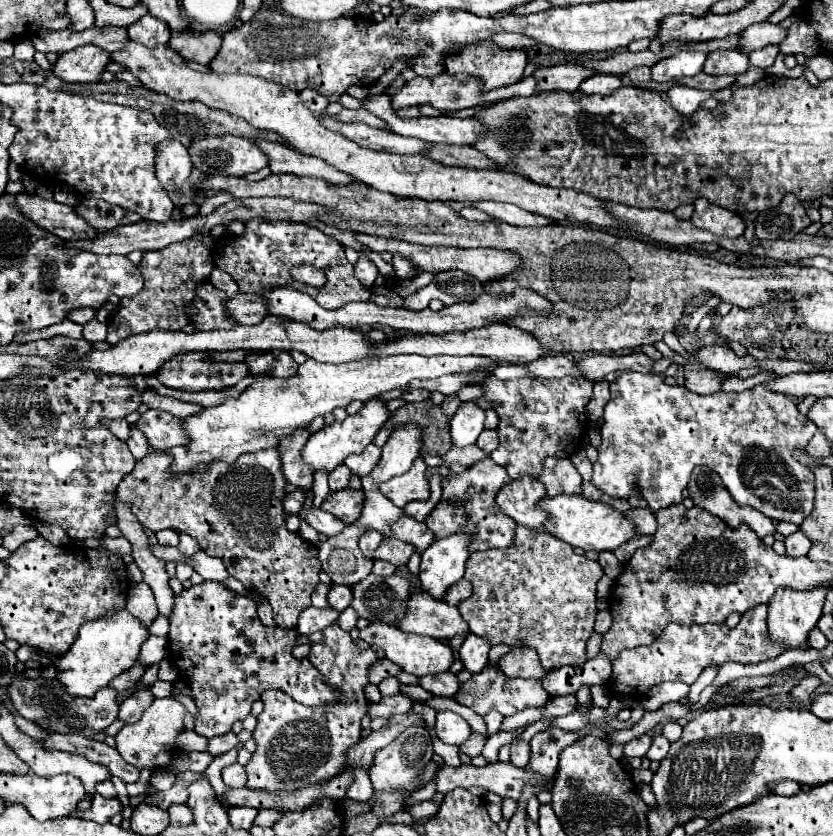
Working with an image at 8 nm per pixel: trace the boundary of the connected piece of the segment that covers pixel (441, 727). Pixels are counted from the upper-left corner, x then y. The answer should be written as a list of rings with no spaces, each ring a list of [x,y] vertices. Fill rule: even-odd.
[[[452,711],[437,712],[435,730],[438,739],[444,743],[450,743],[450,745],[462,745],[472,733],[470,725]]]

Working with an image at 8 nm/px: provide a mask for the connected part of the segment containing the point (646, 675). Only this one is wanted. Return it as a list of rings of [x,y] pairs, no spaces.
[[[754,607],[746,611],[746,615],[742,615],[740,623],[734,629],[730,629],[726,623],[718,625],[670,623],[664,627],[662,635],[654,639],[652,645],[622,651],[618,659],[612,661],[612,677],[608,681],[608,687],[622,697],[638,697],[644,695],[650,687],[664,681],[682,681],[686,685],[692,685],[698,679],[698,675],[710,665],[722,665],[726,661],[760,663],[766,659],[776,659],[784,651],[768,635],[766,611],[768,607]]]

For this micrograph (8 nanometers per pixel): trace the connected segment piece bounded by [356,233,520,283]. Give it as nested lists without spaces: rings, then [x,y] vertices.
[[[356,233],[356,239],[366,245],[368,249],[376,253],[392,253],[392,255],[402,255],[406,257],[418,271],[428,271],[428,273],[440,273],[440,271],[450,271],[450,269],[460,269],[478,281],[494,281],[500,279],[508,273],[512,273],[520,265],[520,257],[514,255],[512,251],[498,251],[498,249],[458,249],[458,247],[424,247],[424,245],[414,245],[398,239],[386,239],[386,237],[374,237],[374,235],[364,235]]]

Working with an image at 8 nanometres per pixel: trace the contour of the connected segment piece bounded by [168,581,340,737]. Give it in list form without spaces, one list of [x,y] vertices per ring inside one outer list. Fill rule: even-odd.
[[[204,581],[176,595],[176,607],[174,613],[170,615],[170,633],[168,633],[170,659],[180,669],[182,679],[192,689],[192,699],[198,707],[198,713],[194,717],[196,731],[206,737],[210,737],[212,733],[214,735],[228,733],[236,721],[242,721],[250,713],[252,703],[258,701],[262,691],[266,689],[280,689],[290,697],[294,697],[298,703],[308,707],[334,703],[340,697],[340,691],[328,687],[322,681],[320,671],[314,669],[308,659],[296,659],[292,655],[292,649],[296,647],[296,639],[298,639],[296,629],[262,625],[256,613],[256,603],[250,597],[234,595],[222,583]]]

